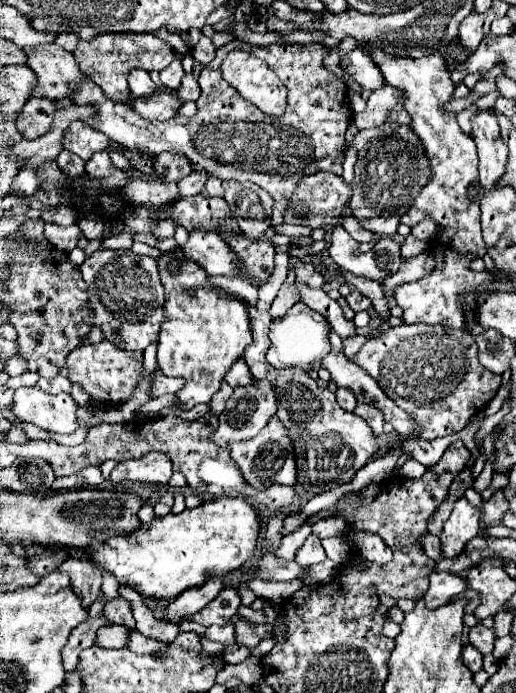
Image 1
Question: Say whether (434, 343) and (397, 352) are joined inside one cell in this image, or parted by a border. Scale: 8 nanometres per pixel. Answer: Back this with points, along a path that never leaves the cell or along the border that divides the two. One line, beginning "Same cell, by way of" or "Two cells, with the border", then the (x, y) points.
Same cell, by way of (415, 352)

